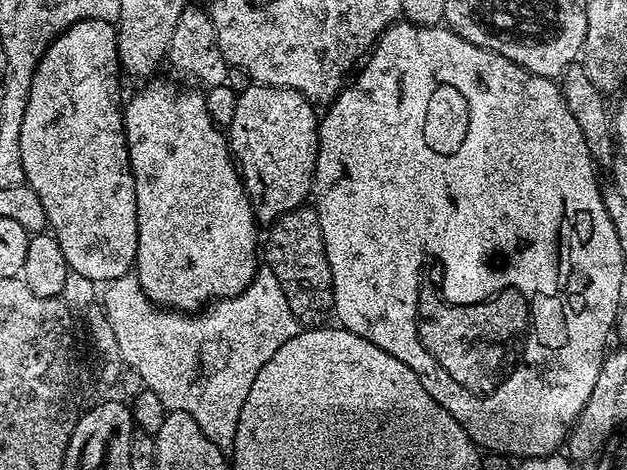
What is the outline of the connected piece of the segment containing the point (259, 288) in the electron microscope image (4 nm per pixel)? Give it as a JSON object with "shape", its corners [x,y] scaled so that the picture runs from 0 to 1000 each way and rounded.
{"shape":[[[423,564],[413,566],[391,617],[370,634],[332,645],[325,666],[285,666],[252,651],[226,621],[220,587],[214,581],[185,589],[167,604],[159,628],[159,653],[169,664],[179,709],[185,709],[187,753],[193,770],[199,779],[203,772],[233,813],[228,817],[255,845],[266,877],[292,874],[305,883],[322,919],[362,964],[373,957],[383,870],[389,870],[389,853],[396,845],[396,828],[402,828],[402,811],[408,811],[408,794],[434,768],[440,743],[447,743],[453,726],[466,726],[478,702],[475,679],[456,651],[456,634],[437,577]]]}

